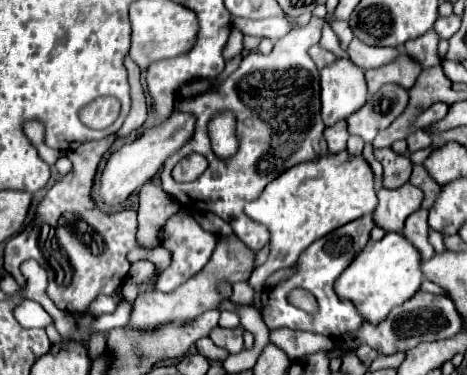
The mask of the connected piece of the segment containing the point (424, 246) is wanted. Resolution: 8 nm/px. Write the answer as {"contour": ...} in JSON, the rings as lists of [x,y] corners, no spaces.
{"contour":[[[426,209],[414,211],[406,219],[406,225],[404,225],[404,231],[402,231],[404,237],[410,239],[416,245],[422,259],[430,259],[434,255],[434,249],[428,241],[428,231],[430,231],[430,227],[428,227],[428,211]]]}

